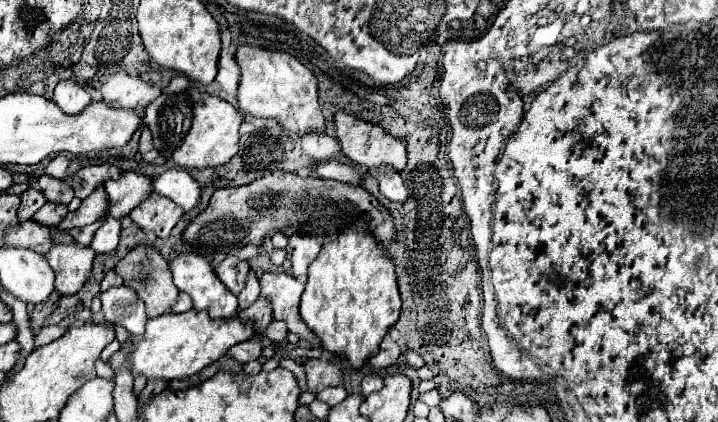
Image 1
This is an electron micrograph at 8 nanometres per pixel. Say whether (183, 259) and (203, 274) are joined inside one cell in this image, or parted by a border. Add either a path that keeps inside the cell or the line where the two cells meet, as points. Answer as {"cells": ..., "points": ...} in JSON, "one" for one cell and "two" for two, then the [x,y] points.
{"cells":"one","points":[[194,262]]}

